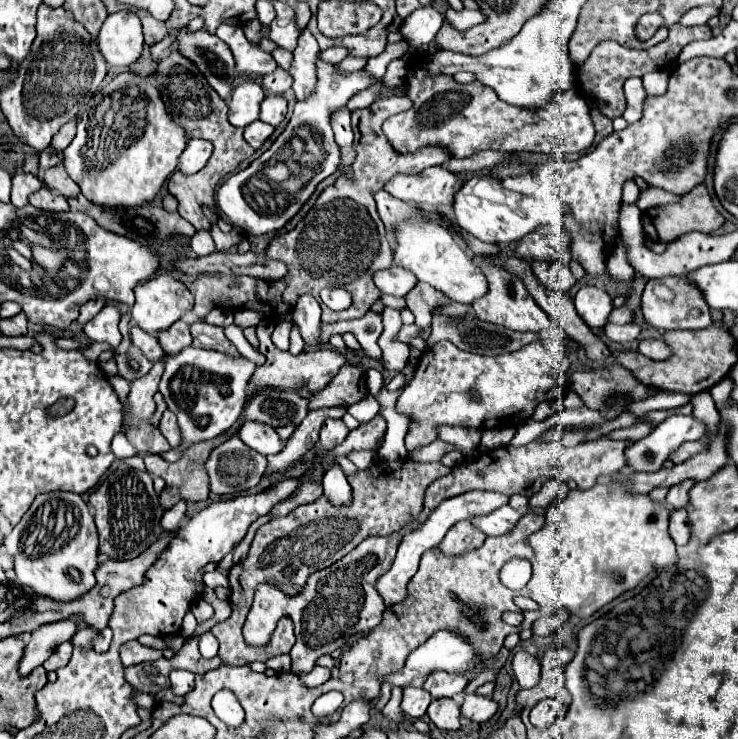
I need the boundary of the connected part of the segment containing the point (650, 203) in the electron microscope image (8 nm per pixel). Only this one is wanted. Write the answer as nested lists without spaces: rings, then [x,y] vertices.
[[[646,188],[640,192],[640,198],[636,202],[636,206],[644,212],[648,208],[654,208],[654,206],[662,206],[662,204],[668,204],[668,202],[678,202],[678,196],[666,192],[666,190],[658,190],[658,188]]]

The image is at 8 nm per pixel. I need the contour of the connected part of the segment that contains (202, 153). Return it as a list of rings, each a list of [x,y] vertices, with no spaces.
[[[192,138],[180,156],[178,170],[182,174],[196,174],[198,170],[202,170],[206,166],[210,154],[212,154],[212,144],[208,140]]]

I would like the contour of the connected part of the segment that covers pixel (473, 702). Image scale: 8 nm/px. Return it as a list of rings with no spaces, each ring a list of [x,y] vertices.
[[[476,693],[465,694],[464,704],[462,704],[462,716],[474,720],[474,722],[486,722],[494,716],[498,704],[490,698],[478,696]]]

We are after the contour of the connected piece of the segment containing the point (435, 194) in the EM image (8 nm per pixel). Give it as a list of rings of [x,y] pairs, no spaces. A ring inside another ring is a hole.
[[[444,166],[426,168],[414,176],[394,176],[386,190],[404,202],[414,202],[428,208],[452,208],[456,176]]]

